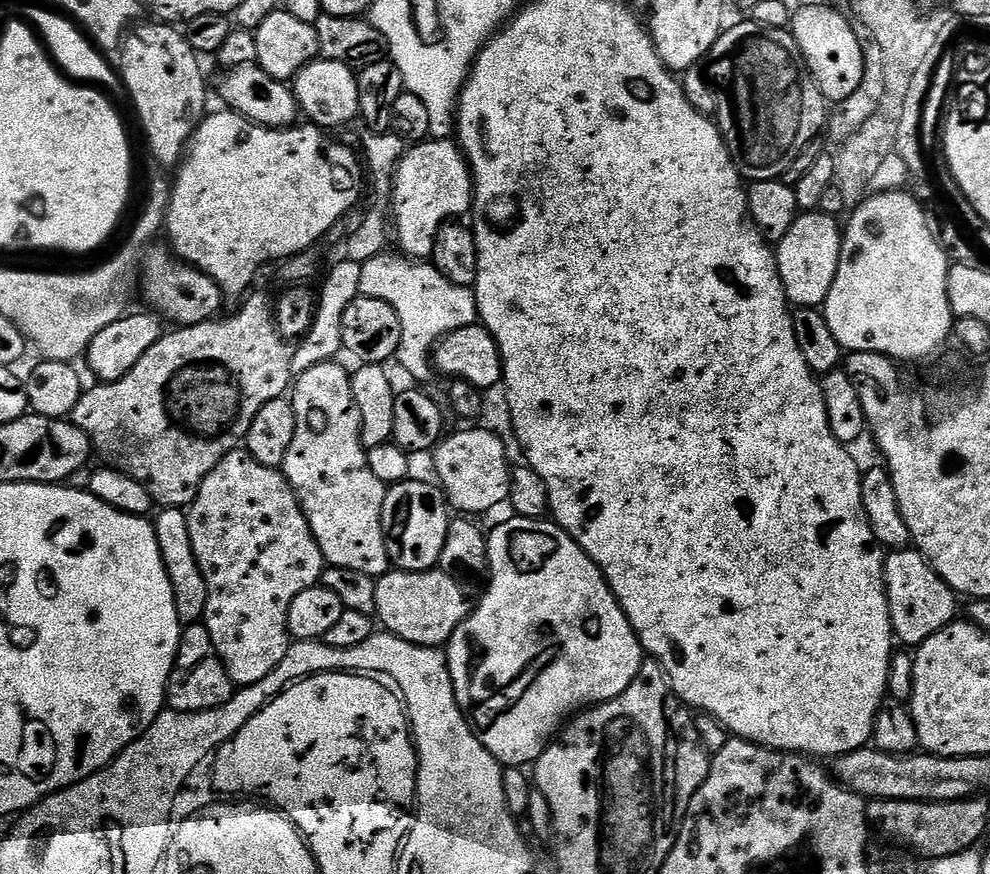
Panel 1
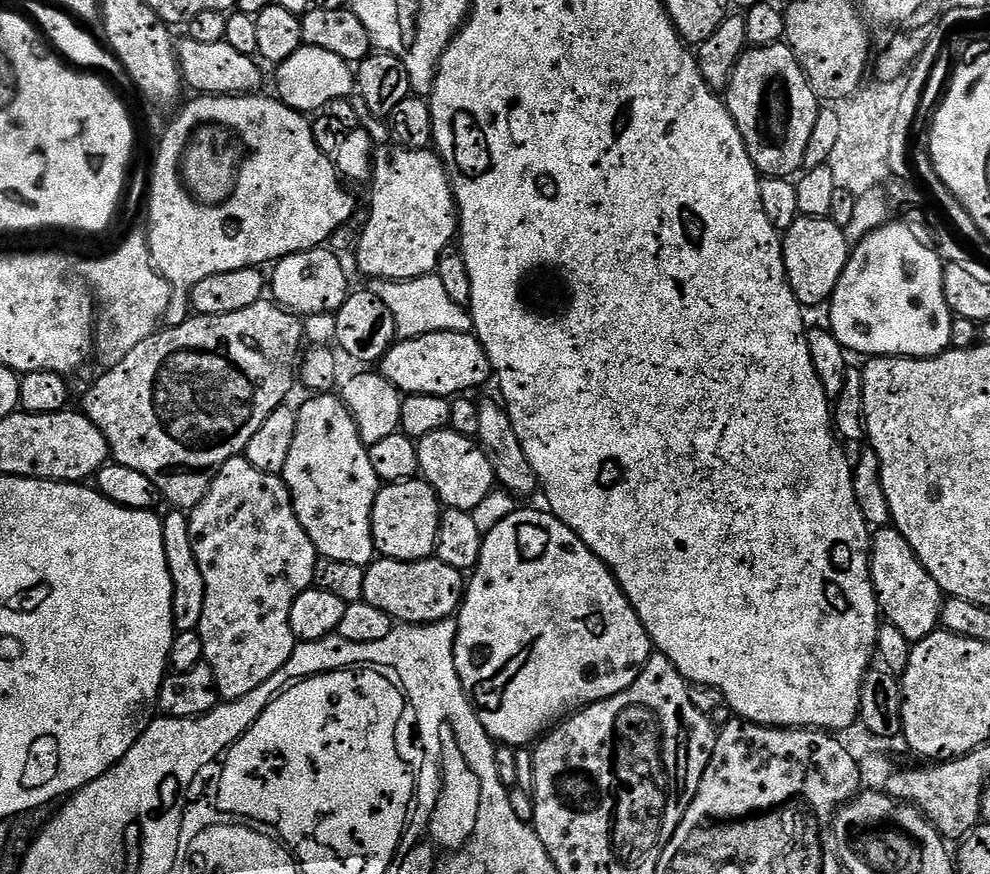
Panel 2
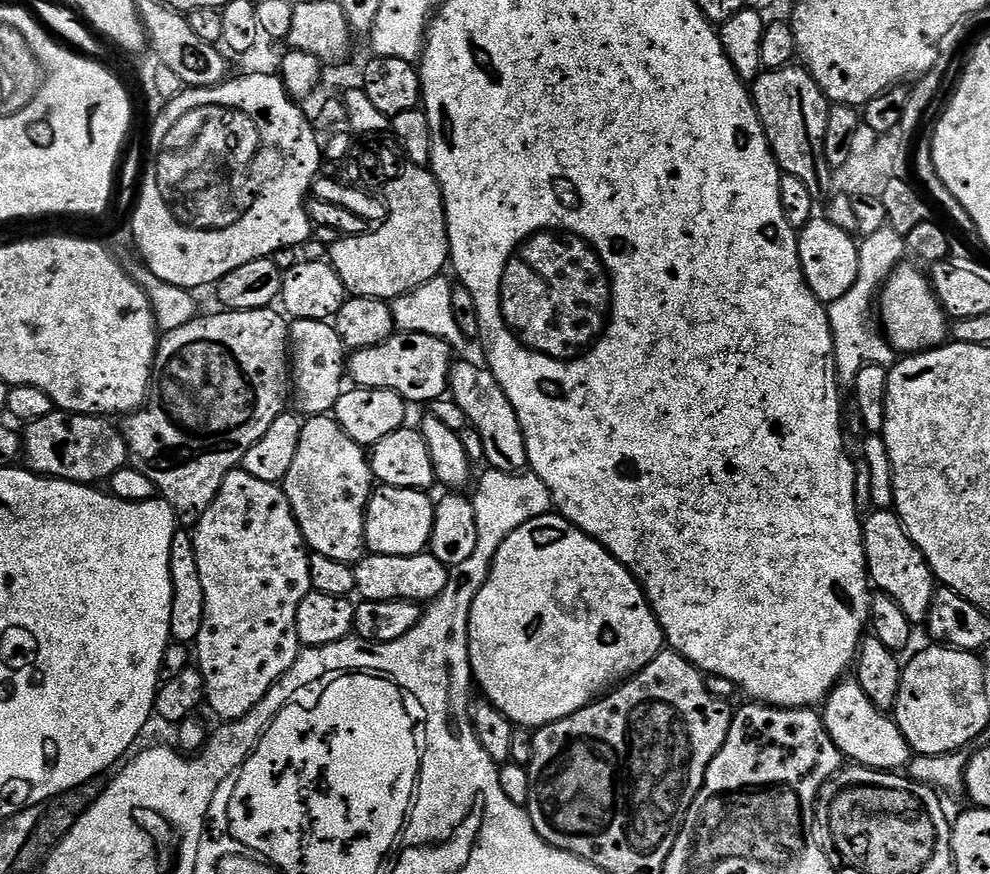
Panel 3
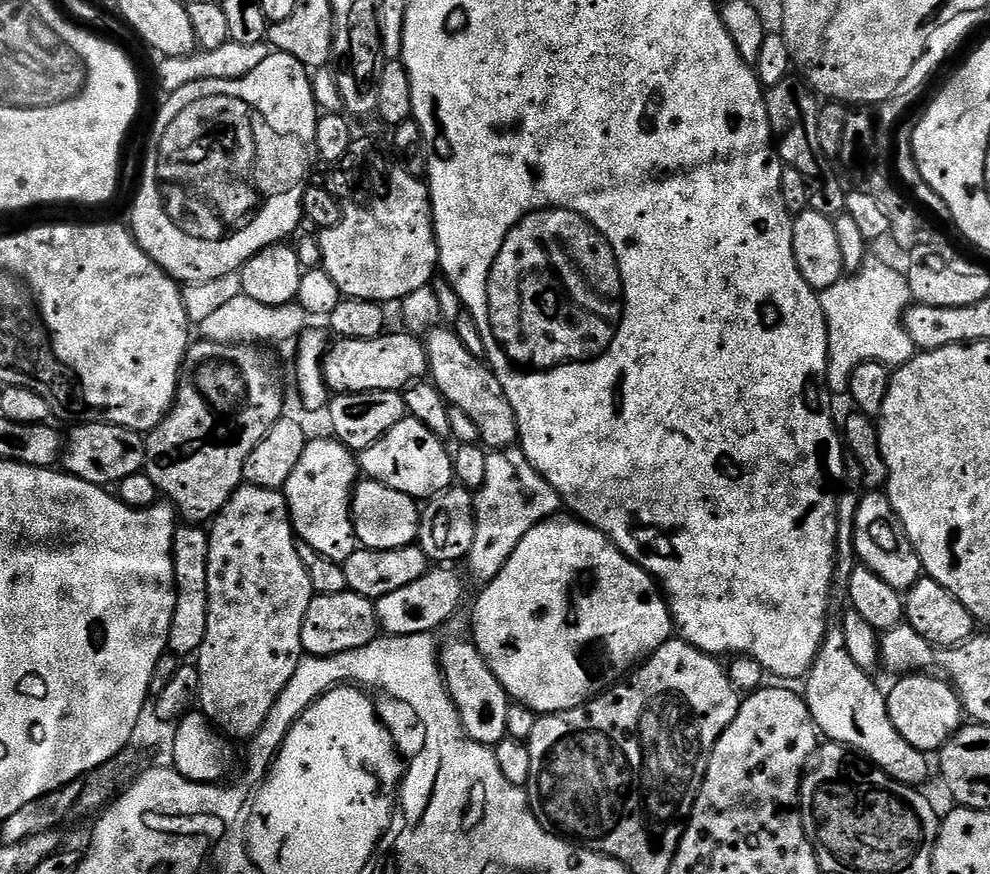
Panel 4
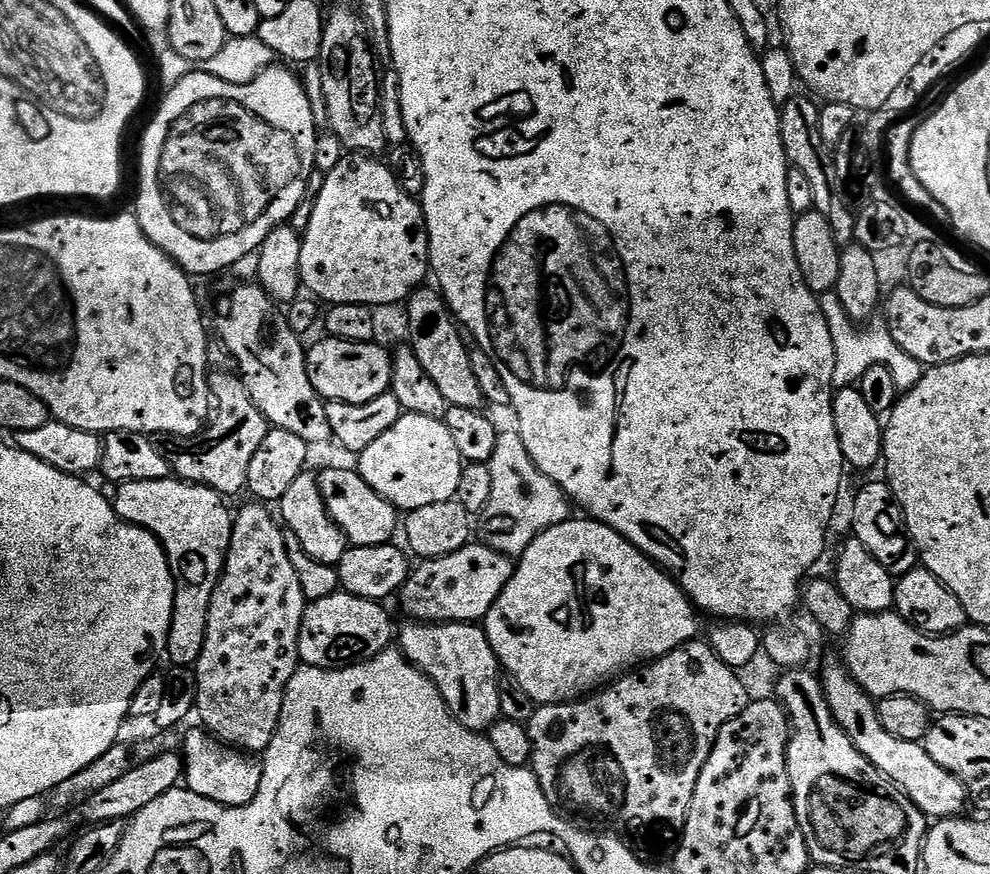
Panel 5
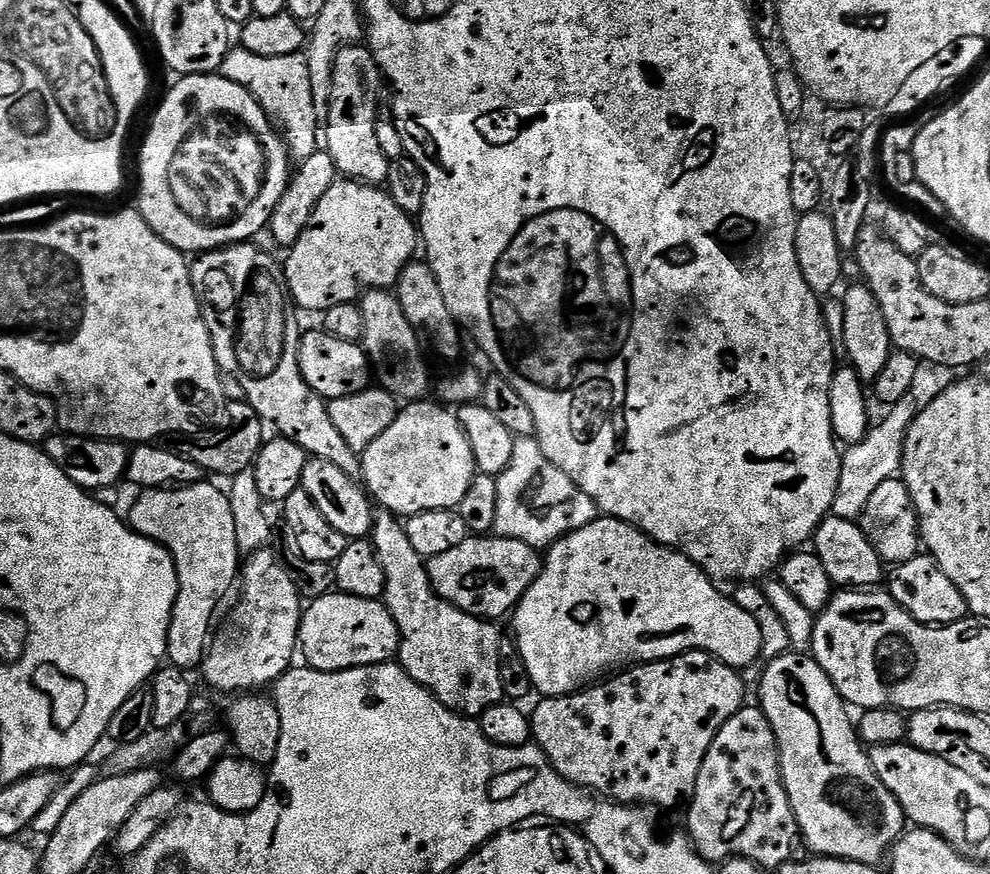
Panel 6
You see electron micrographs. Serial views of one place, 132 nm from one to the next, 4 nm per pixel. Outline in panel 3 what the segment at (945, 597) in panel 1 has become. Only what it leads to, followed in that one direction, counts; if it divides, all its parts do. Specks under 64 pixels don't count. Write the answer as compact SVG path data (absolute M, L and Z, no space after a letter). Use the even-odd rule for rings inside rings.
M872 510L862 520L864 529L864 553L868 563L868 578L877 593L889 596L898 604L902 614L906 614L913 626L927 621L932 605L932 595L938 587L930 566L916 549L916 544L902 526L902 522L892 510Z

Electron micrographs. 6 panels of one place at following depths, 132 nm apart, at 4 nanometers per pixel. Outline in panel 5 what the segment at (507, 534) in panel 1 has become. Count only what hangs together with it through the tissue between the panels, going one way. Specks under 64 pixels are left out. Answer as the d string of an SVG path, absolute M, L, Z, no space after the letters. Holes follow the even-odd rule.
M569 518L558 526L549 526L542 534L538 534L538 538L534 538L534 542L530 542L527 550L520 553L518 563L512 569L510 582L506 582L506 590L502 590L502 594L498 594L498 602L494 602L494 606L490 606L487 616L482 621L484 633L494 654L500 660L501 669L507 675L509 672L512 675L509 677L514 683L522 686L522 690L526 690L526 694L530 694L530 698L536 701L537 705L567 704L595 693L601 686L607 685L651 661L659 660L667 652L673 652L676 648L695 641L697 639L696 631L700 628L699 622L696 621L696 616L698 617L696 605L688 599L688 595L665 569L655 564L650 557L644 555L642 550L638 550L638 546L631 544L610 526L591 518L583 519Z

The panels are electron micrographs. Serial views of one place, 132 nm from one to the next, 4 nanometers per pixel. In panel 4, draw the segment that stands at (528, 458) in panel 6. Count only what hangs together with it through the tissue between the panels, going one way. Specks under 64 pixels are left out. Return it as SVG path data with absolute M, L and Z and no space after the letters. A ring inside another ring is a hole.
M519 447L492 450L486 456L485 482L474 496L476 505L476 529L474 546L466 557L468 572L477 580L477 585L489 584L500 573L502 566L514 554L514 546L534 530L543 520L555 517L561 511L562 500L555 490L534 470Z

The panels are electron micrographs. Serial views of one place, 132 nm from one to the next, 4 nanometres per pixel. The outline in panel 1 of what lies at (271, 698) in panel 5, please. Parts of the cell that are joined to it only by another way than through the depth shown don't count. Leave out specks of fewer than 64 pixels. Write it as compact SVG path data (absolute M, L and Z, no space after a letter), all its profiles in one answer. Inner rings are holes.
M237 450L226 454L206 474L186 515L194 558L198 558L202 578L206 578L208 597L202 623L210 630L212 651L226 666L226 674L230 674L233 684L247 686L262 682L288 653L290 602L302 590L317 587L326 567L322 550L300 509L300 499L281 469L262 466L247 450Z

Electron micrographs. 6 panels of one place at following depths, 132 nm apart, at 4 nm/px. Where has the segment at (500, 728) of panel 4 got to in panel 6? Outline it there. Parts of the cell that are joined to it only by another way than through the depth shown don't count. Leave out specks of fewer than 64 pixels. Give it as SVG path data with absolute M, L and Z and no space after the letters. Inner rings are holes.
M380 510L373 515L370 539L386 574L382 599L400 631L400 667L442 706L465 718L480 718L505 699L497 625L458 610L432 589L425 557L414 550L404 524L393 513Z

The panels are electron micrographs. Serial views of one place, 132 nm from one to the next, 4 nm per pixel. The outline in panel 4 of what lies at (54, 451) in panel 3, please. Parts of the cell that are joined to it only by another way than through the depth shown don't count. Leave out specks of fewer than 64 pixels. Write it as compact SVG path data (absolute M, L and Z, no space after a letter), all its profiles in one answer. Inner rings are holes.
M76 422L66 432L62 444L62 468L69 476L77 476L82 482L101 486L118 486L121 482L144 471L144 442L141 433L126 426L113 424L85 424Z

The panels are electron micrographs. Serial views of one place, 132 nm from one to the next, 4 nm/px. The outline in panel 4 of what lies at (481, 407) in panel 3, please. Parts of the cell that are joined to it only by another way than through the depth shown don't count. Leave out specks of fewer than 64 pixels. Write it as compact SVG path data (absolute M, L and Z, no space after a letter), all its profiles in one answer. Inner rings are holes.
M437 326L431 329L423 341L428 355L428 376L431 383L435 384L436 389L444 395L451 407L462 410L462 414L466 414L470 418L470 422L474 422L474 426L478 426L479 443L485 449L503 450L513 447L517 443L520 431L516 425L514 410L502 390L502 382L498 382L498 378L484 360L474 358L474 354L470 354L470 350L466 350L466 346L462 346L462 338L458 338L458 334L451 327L444 327Z

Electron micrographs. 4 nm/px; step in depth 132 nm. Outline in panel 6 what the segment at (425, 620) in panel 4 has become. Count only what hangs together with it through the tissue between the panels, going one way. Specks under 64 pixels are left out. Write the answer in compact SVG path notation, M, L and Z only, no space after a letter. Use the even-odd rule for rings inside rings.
M469 535L454 550L446 550L446 554L427 557L428 577L432 589L446 602L450 602L458 610L471 616L478 616L489 622L499 621L499 616L507 617L519 604L520 599L530 590L530 586L538 578L542 567L542 556L537 549L531 548L526 542L511 540L498 535Z

